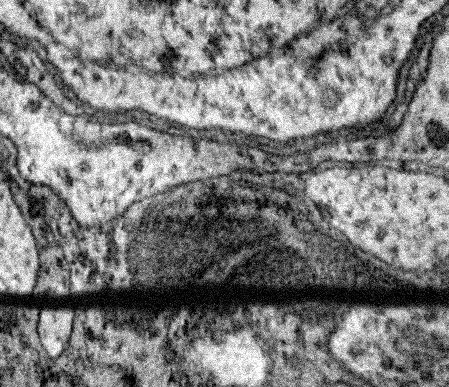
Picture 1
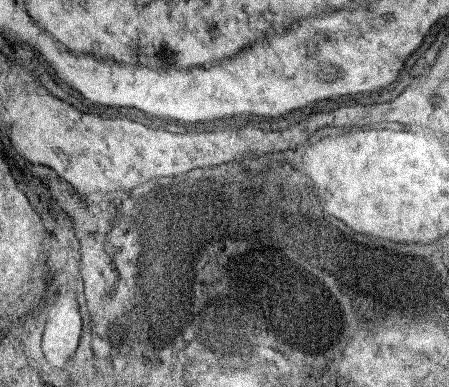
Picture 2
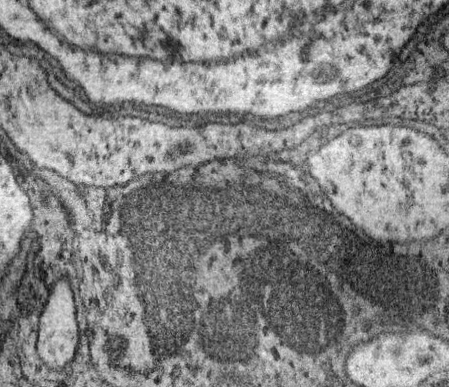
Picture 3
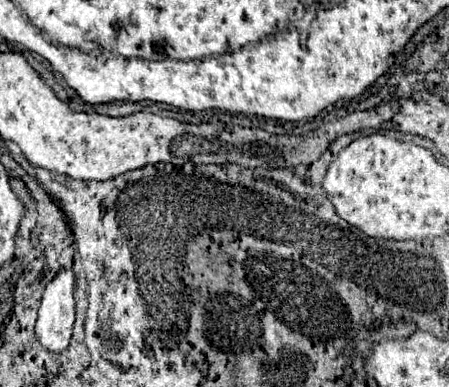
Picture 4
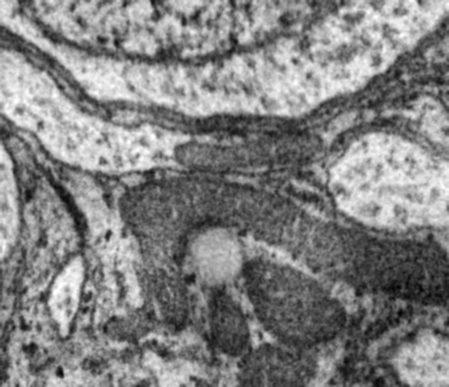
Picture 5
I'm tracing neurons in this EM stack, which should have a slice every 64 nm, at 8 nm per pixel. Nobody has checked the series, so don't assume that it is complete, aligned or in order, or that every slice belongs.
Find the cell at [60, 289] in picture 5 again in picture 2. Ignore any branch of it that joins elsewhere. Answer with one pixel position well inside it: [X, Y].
[61, 339]

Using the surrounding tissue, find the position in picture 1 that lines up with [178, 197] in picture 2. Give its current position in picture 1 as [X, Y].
[172, 222]

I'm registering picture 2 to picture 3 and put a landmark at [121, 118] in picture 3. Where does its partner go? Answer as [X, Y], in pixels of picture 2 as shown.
[120, 121]

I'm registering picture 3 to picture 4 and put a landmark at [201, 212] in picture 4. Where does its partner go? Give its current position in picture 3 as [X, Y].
[200, 216]

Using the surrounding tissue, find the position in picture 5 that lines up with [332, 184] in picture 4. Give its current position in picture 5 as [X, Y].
[330, 180]

